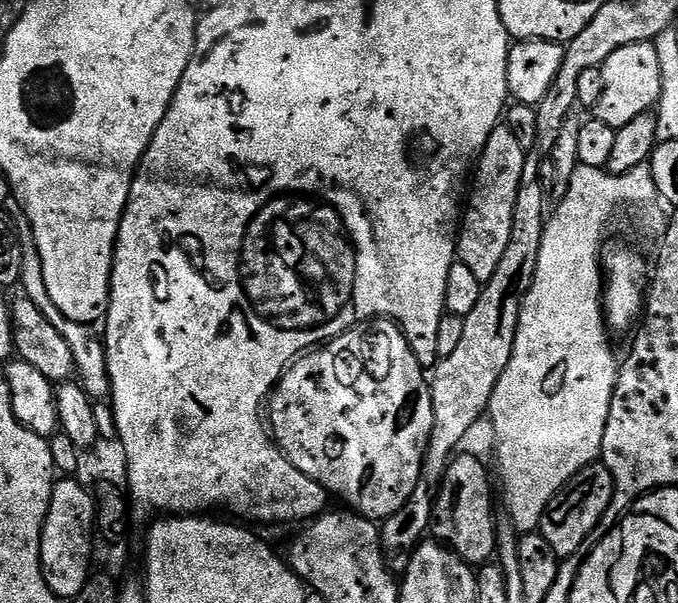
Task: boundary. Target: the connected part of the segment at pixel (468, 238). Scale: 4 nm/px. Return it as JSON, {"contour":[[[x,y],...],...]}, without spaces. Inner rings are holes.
{"contour":[[[502,122],[492,131],[490,138],[486,138],[486,146],[480,151],[475,165],[474,179],[462,212],[456,254],[459,263],[472,271],[481,286],[494,278],[494,270],[498,270],[498,262],[502,262],[502,254],[510,243],[510,230],[514,227],[514,202],[518,202],[518,186],[522,182],[525,155],[526,149],[514,136],[514,130]]]}

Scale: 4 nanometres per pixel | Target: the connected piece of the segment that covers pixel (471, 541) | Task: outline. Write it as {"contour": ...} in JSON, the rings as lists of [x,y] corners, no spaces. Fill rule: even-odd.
{"contour":[[[461,451],[459,454],[453,456],[450,463],[448,463],[448,469],[446,470],[446,474],[444,475],[444,481],[442,482],[442,486],[440,487],[440,493],[436,495],[436,505],[434,506],[434,510],[432,511],[432,523],[430,525],[430,532],[433,537],[439,543],[449,547],[453,552],[456,553],[457,556],[463,558],[463,560],[468,563],[470,566],[483,566],[496,556],[496,526],[497,526],[497,513],[492,513],[492,484],[494,488],[494,480],[488,477],[488,468],[483,464],[482,461],[479,460],[476,456],[471,456],[470,453]]]}

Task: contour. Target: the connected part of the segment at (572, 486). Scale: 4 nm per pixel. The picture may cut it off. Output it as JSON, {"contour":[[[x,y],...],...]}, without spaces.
{"contour":[[[597,462],[586,466],[575,478],[557,494],[546,506],[546,510],[540,519],[538,529],[541,536],[554,546],[554,554],[560,557],[572,556],[581,551],[592,531],[600,528],[600,519],[612,501],[614,494],[614,482],[610,470],[603,464]]]}

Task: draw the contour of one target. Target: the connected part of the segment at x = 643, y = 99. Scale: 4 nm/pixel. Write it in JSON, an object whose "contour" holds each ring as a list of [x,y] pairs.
{"contour":[[[655,43],[622,46],[622,50],[614,50],[614,54],[606,58],[602,67],[606,78],[606,90],[602,90],[602,98],[594,109],[595,119],[618,129],[626,126],[626,122],[638,118],[638,114],[655,109],[662,90],[662,66],[658,64]]]}

